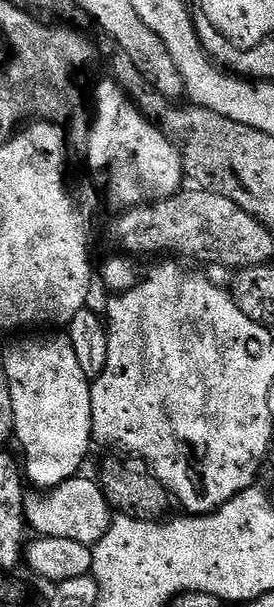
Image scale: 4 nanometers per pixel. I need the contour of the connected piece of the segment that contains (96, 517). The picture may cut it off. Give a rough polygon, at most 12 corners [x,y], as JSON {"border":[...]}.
{"border":[[70,477],[25,501],[40,537],[94,547],[113,510],[94,480]]}

